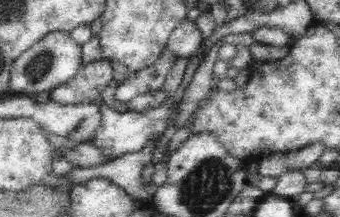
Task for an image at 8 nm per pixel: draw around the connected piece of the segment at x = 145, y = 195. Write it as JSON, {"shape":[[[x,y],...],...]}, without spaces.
{"shape":[[[153,135],[142,151],[134,151],[134,153],[126,153],[126,155],[109,159],[108,163],[104,163],[104,165],[73,166],[65,174],[71,182],[69,187],[84,183],[89,179],[104,178],[119,185],[134,201],[138,201],[138,199],[148,201],[152,195],[146,190],[146,184],[142,182],[142,171],[147,164],[151,163],[152,154],[159,138],[160,135]]]}

